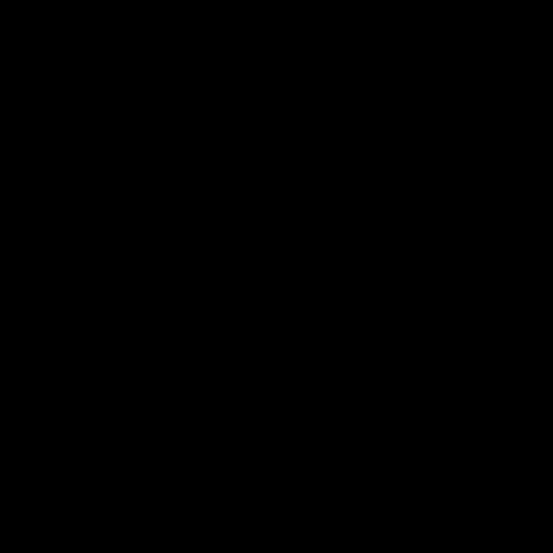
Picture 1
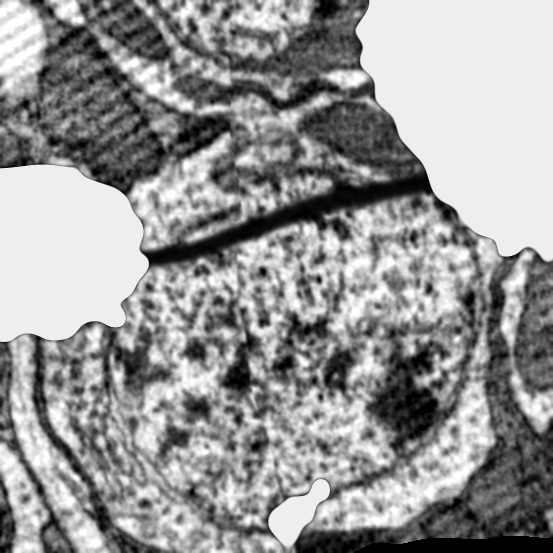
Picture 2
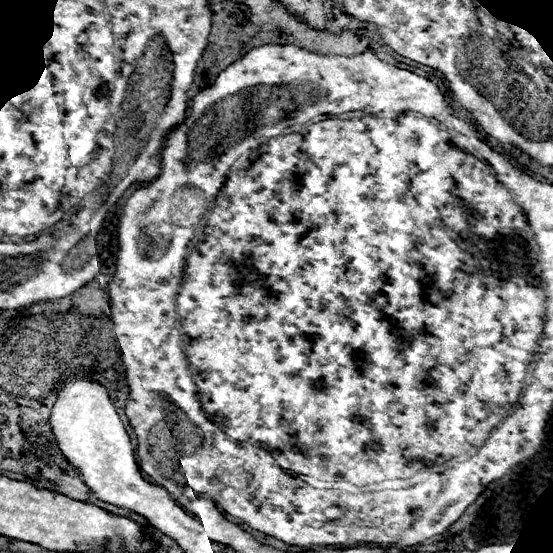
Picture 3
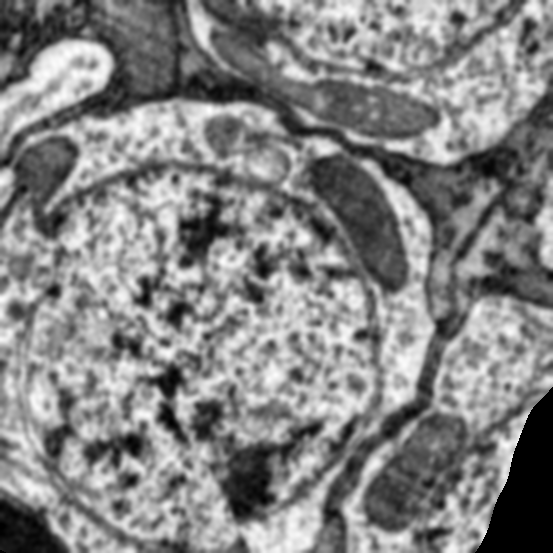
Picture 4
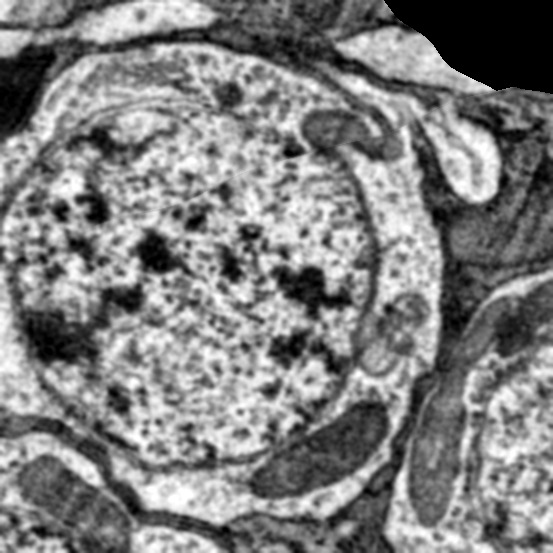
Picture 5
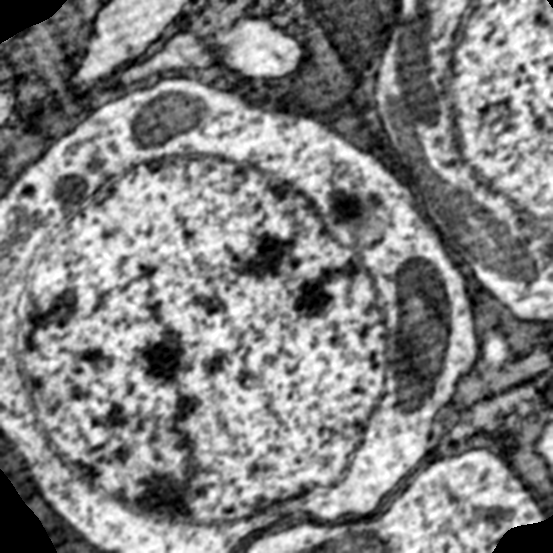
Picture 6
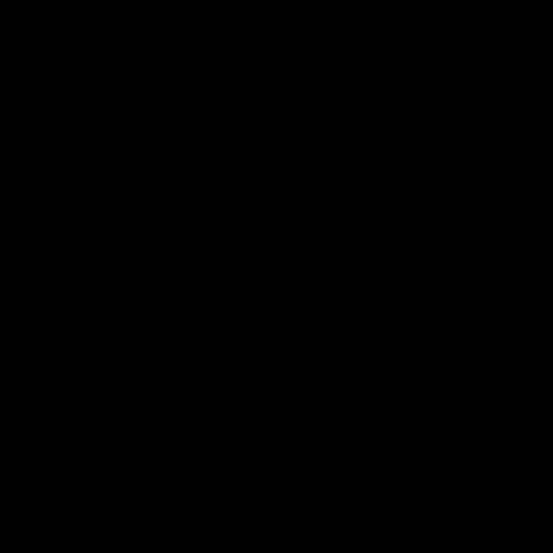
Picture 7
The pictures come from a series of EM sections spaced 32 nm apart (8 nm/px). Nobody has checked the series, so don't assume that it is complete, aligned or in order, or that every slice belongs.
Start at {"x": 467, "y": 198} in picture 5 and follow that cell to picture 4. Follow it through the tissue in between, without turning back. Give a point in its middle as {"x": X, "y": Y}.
{"x": 62, "y": 75}

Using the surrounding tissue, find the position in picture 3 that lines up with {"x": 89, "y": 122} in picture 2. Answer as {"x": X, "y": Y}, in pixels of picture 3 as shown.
{"x": 48, "y": 363}

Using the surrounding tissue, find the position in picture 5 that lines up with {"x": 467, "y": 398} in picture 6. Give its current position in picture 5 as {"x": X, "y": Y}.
{"x": 291, "y": 532}

